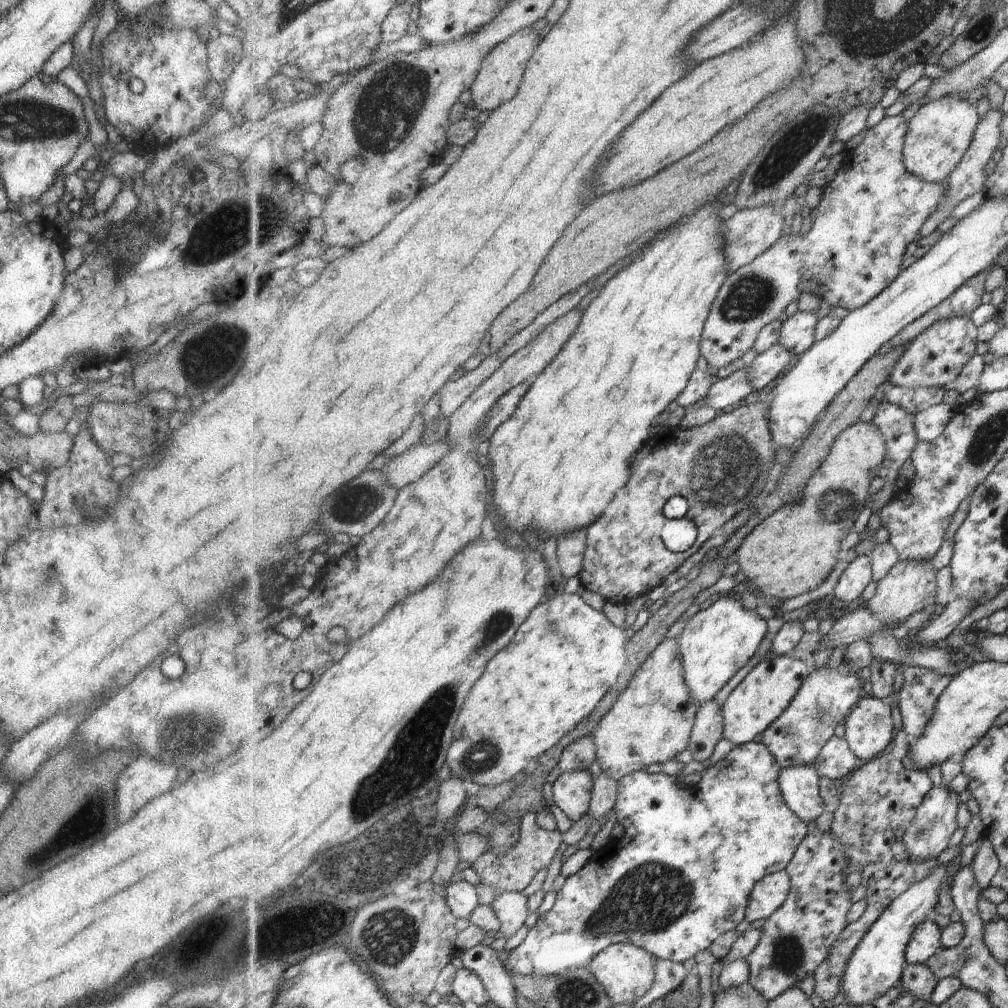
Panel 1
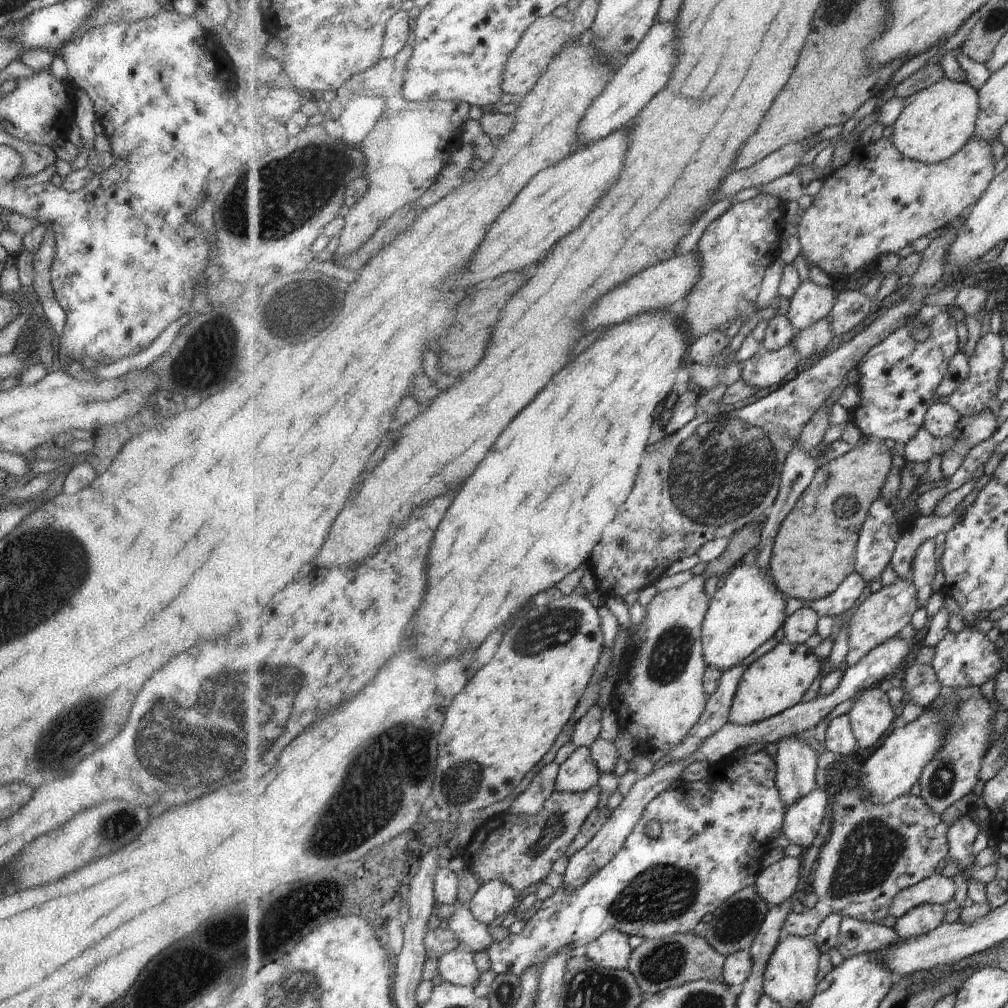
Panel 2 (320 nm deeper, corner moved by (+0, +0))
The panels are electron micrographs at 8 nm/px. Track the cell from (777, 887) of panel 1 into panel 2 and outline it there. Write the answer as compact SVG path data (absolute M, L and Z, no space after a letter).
M783 856L761 871L755 884L761 898L773 907L790 899L801 880L801 864L801 856Z

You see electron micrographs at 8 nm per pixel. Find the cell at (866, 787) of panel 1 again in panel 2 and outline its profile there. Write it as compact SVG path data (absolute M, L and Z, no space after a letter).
M858 786L853 790L844 789L833 797L832 818L830 838L821 847L820 856L814 865L813 886L818 895L817 903L799 914L791 911L783 926L780 940L785 940L786 936L802 938L814 933L819 923L835 912L843 912L847 917L872 923L887 918L890 915L891 903L898 894L932 877L937 872L941 860L950 854L948 840L950 825L945 824L941 815L937 814L921 796L900 796L892 803L879 805L859 791Z

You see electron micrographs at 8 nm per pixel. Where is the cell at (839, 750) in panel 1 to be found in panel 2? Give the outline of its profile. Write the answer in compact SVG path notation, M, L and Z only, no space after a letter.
M849 712L830 720L825 734L825 748L840 756L853 755L859 748L848 714Z

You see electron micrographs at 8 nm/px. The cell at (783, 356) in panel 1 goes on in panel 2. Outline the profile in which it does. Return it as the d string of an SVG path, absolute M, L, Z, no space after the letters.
M831 314L824 319L814 322L811 326L797 332L793 344L799 351L800 357L809 358L813 354L823 352L835 338Z

